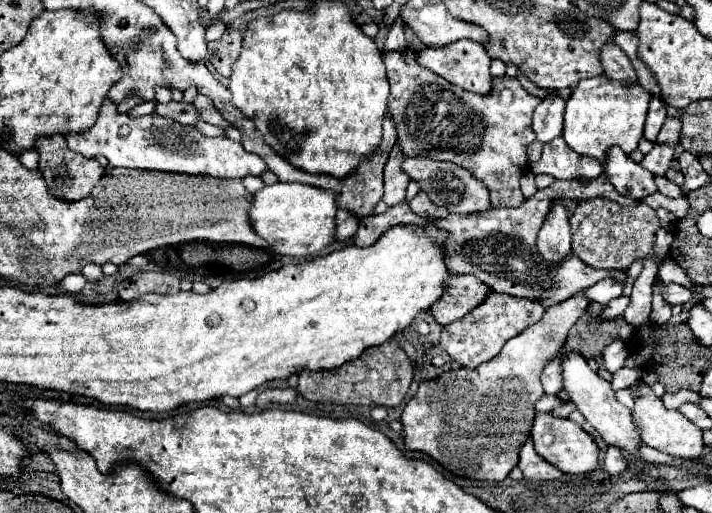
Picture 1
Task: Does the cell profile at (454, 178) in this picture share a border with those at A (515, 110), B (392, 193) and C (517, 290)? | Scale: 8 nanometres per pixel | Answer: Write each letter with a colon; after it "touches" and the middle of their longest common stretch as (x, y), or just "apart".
A: touches (461, 167)
B: touches (405, 170)
C: touches (470, 214)

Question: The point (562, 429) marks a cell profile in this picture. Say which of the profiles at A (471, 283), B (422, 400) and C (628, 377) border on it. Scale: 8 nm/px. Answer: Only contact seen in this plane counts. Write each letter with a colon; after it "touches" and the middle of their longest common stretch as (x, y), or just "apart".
A: apart
B: touches (532, 424)
C: apart

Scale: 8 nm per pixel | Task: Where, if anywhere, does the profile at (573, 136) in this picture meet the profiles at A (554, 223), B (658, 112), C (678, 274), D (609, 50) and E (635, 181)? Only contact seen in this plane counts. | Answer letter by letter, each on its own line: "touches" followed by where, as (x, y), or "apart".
A: apart
B: touches (646, 116)
C: apart
D: touches (619, 80)
E: touches (618, 148)

